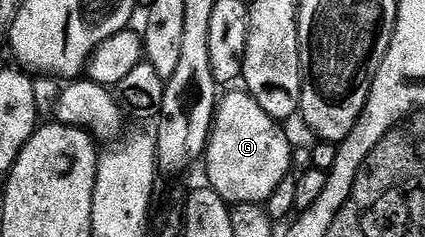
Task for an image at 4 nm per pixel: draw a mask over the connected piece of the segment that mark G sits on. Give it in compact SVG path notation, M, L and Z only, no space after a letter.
M229 90L229 92L220 97L217 112L213 115L213 131L209 134L209 145L205 148L205 155L203 157L203 165L205 164L205 172L209 175L207 180L208 187L212 188L213 191L218 192L220 196L225 199L225 203L232 206L235 204L265 204L269 201L273 194L276 192L276 188L281 182L290 175L291 170L289 167L293 164L293 148L289 145L287 137L281 133L282 125L278 121L272 120L267 114L267 110L263 110L263 106L259 106L259 102L255 102L255 98L247 90L240 90L241 92L233 92L237 90Z

